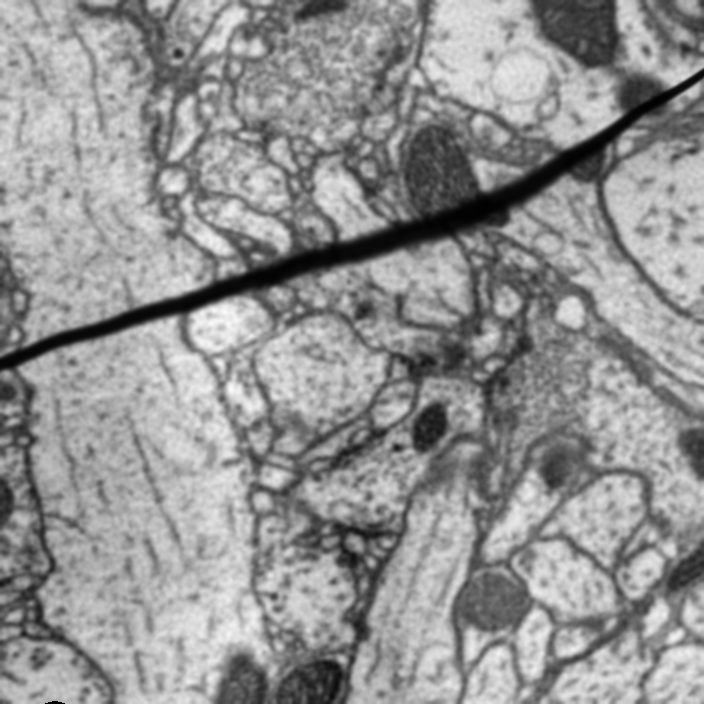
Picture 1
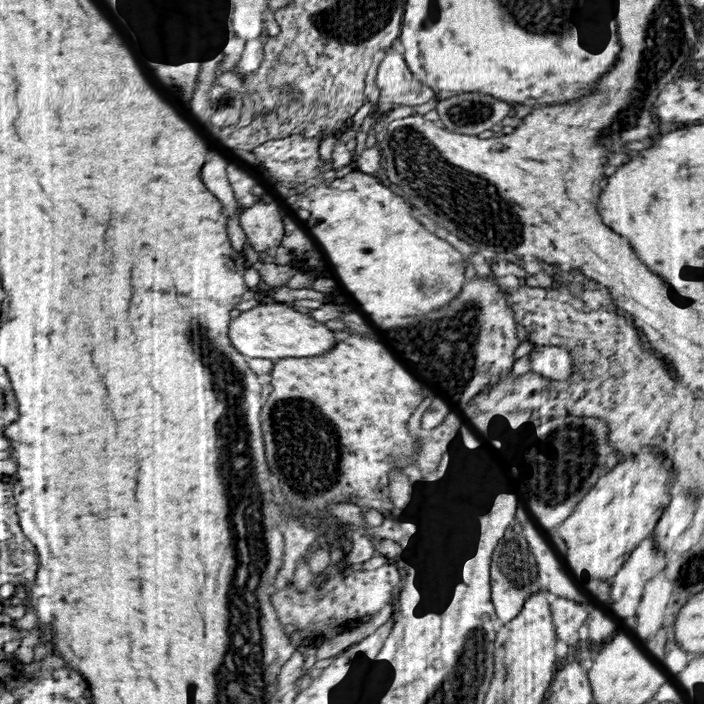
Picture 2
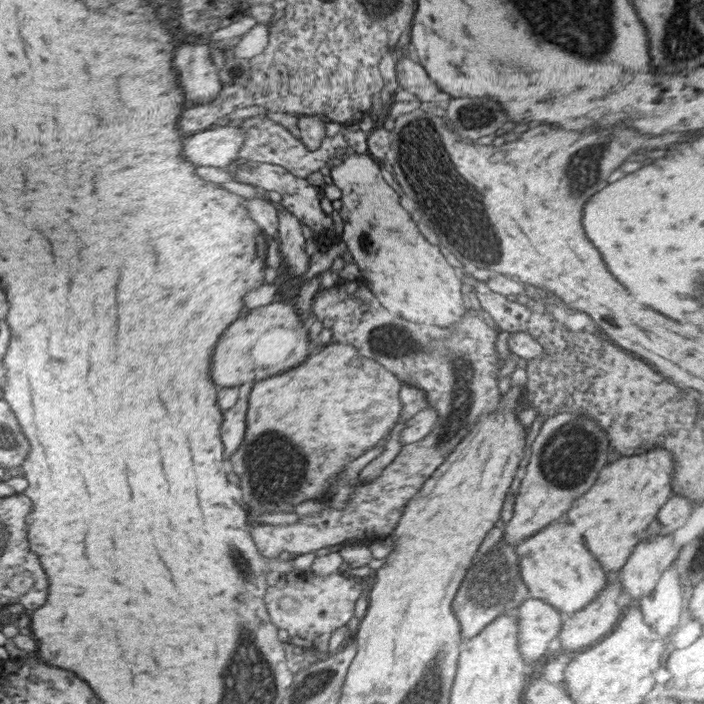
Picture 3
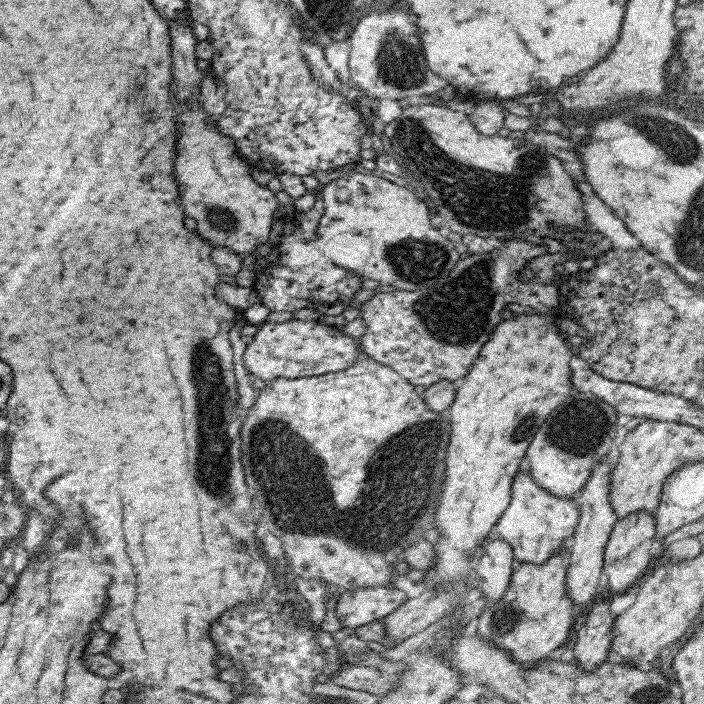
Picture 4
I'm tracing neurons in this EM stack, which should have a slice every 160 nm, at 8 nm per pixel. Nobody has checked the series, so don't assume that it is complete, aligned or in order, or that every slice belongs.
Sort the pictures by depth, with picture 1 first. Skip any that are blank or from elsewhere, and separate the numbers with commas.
1, 3, 2, 4

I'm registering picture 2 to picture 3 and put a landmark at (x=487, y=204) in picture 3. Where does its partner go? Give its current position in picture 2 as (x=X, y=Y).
(x=497, y=193)

